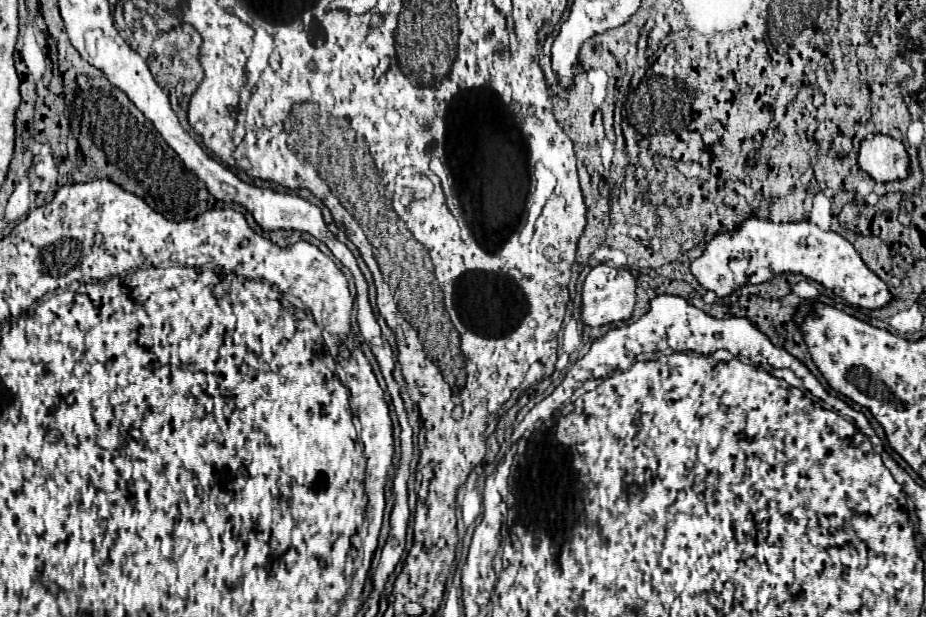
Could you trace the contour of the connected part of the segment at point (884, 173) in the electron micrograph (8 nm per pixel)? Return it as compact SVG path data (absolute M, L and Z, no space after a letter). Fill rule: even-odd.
M892 136L864 138L858 150L858 166L876 182L892 182L908 176L908 152Z

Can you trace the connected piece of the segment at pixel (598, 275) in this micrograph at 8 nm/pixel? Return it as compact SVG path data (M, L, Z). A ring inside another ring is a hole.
M598 264L590 270L582 286L582 320L588 326L602 326L610 322L628 320L636 304L636 278L626 268L610 268Z

